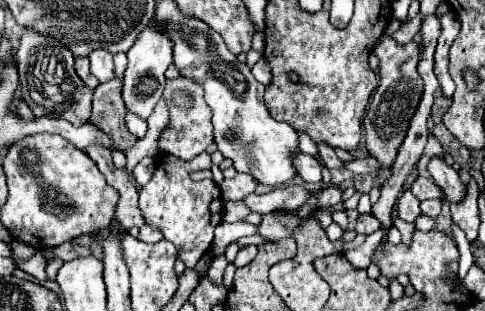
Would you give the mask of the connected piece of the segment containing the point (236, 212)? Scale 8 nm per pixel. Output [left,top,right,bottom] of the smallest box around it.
[223,201,251,223]

